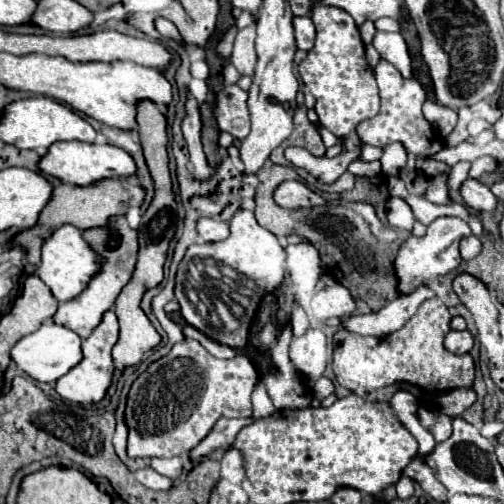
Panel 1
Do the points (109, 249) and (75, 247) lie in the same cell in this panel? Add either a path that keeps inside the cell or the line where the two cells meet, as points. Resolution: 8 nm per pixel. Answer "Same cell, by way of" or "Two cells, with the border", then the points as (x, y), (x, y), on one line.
Two cells, with the border (58, 303), (76, 298), (88, 286), (89, 280), (100, 270), (100, 257), (93, 252), (89, 243), (85, 242), (81, 234), (82, 231)

